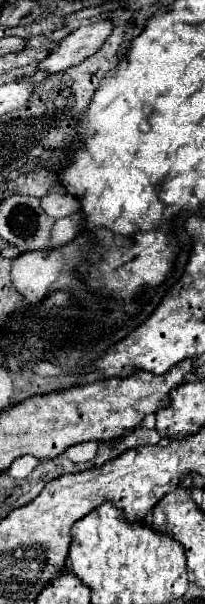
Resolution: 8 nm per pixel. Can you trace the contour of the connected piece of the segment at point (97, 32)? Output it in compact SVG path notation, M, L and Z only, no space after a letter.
M97 19L91 25L79 27L77 31L67 35L59 45L55 45L43 61L39 61L37 71L57 75L85 61L87 57L99 51L99 47L105 43L111 29L113 27L109 25L107 19Z

